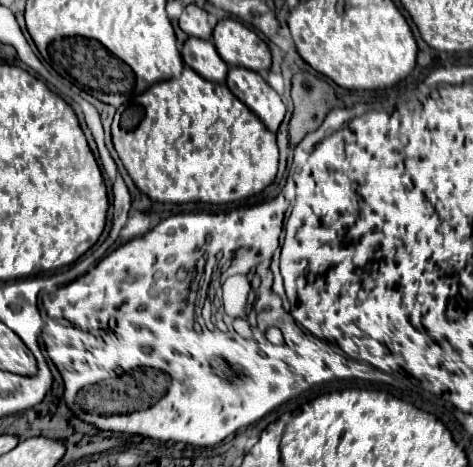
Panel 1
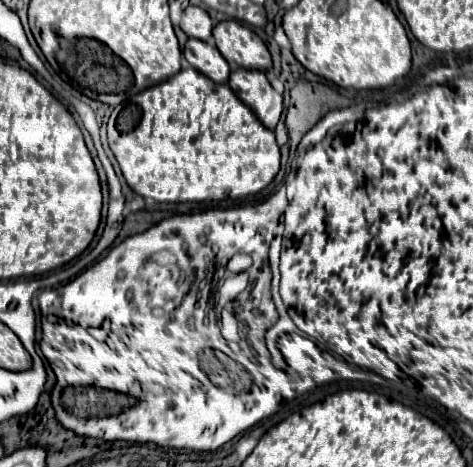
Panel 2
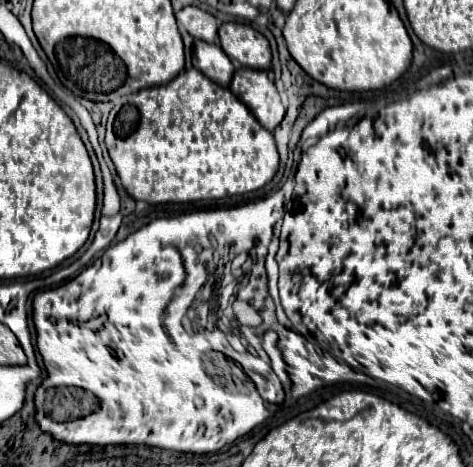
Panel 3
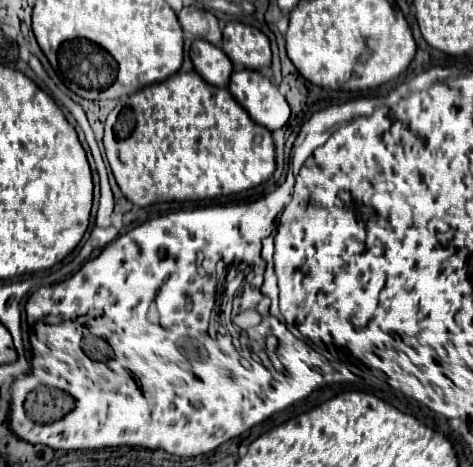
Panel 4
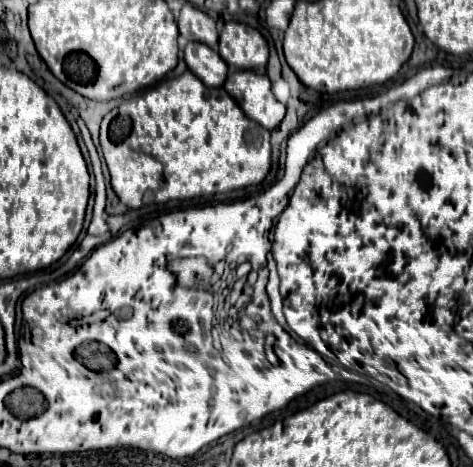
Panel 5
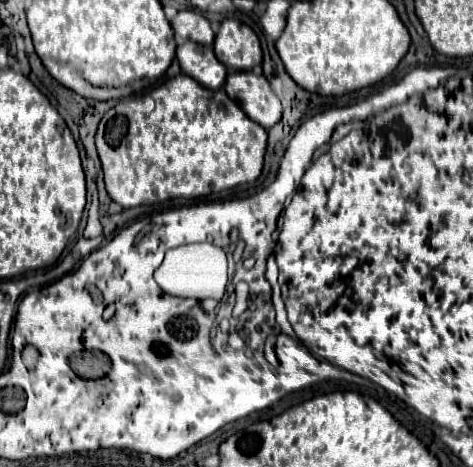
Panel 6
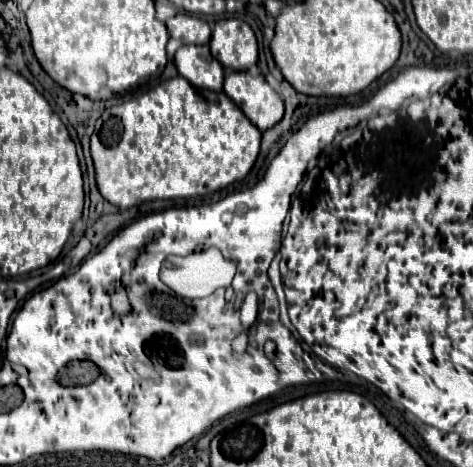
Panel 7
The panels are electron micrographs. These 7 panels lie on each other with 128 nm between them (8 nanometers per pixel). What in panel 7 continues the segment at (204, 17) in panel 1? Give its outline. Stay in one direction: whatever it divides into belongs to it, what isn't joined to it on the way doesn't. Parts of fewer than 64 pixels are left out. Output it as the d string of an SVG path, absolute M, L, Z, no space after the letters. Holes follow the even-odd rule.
M176 14L174 18L168 18L166 28L168 28L170 38L180 40L182 44L210 42L210 26L192 14Z

